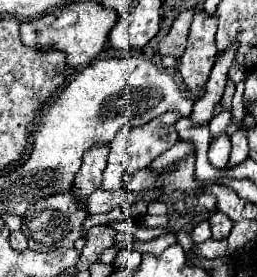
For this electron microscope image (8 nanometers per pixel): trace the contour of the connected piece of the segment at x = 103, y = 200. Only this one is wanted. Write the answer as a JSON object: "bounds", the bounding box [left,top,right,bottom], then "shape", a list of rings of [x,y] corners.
{"bounds":[85,189,141,215],"shape":[[[97,189],[97,191],[93,191],[93,195],[89,195],[89,199],[85,199],[85,205],[91,215],[97,215],[97,213],[109,213],[111,209],[115,209],[117,205],[121,205],[127,199],[133,203],[139,197],[141,197],[139,193],[127,193],[123,189],[119,189],[119,191]]]}

